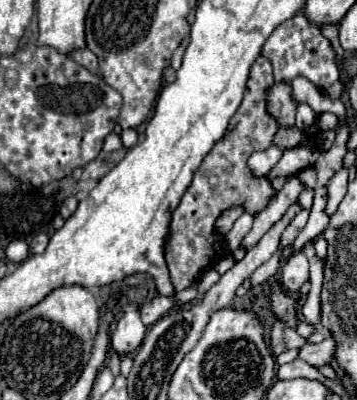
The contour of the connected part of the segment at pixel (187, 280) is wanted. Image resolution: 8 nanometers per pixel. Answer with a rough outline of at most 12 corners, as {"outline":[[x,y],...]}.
{"outline":[[271,62],[251,66],[243,102],[171,216],[165,246],[181,292],[229,254],[215,222],[257,216],[277,194],[247,166],[279,128]]}

